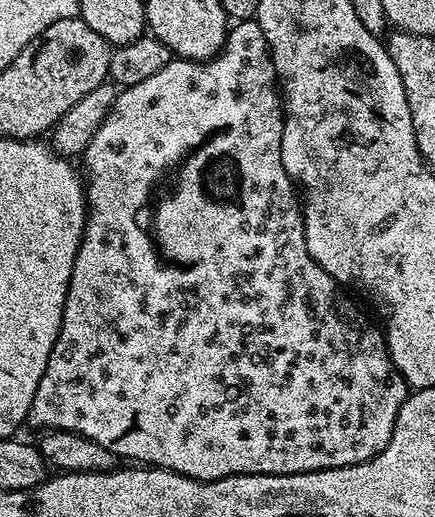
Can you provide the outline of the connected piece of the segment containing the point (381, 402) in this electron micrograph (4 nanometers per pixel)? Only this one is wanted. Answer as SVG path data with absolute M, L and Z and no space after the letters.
M253 18L253 19L245 19L245 20L242 20L242 21L239 21L239 22L236 22L236 23L235 23L235 24L234 24L234 26L232 26L232 27L231 27L231 28L230 28L230 30L228 30L228 33L227 33L227 41L226 41L226 43L224 43L224 44L223 44L223 49L222 49L222 51L220 51L220 52L219 52L219 54L217 54L217 55L214 55L214 56L213 56L213 57L212 57L212 58L211 58L211 59L209 59L209 60L206 60L206 61L196 61L196 60L194 60L194 59L180 59L180 58L178 58L178 57L175 57L175 58L172 58L172 60L171 60L171 62L170 62L170 63L166 63L166 65L165 65L165 66L163 66L163 67L162 67L162 68L161 68L161 69L160 69L160 71L158 71L158 72L157 72L157 73L153 73L153 77L149 77L149 78L147 78L147 79L146 79L146 80L145 80L145 81L137 81L137 85L133 85L133 86L132 86L132 87L125 87L125 88L122 88L122 90L120 90L120 91L119 91L119 92L118 92L118 94L116 94L116 97L115 97L115 100L114 100L114 101L113 101L113 105L112 105L112 106L111 106L111 108L110 108L110 109L108 109L108 110L107 110L107 115L106 115L106 117L104 117L104 119L102 119L102 121L101 121L101 122L99 122L99 128L98 128L98 129L97 129L97 133L93 133L93 137L92 137L92 138L91 138L91 140L90 140L90 141L89 141L89 145L88 145L88 146L87 146L87 147L86 147L86 148L85 148L85 149L84 149L84 151L83 151L83 153L82 153L82 156L81 156L81 162L83 162L83 167L84 167L84 168L83 168L83 167L82 167L82 170L83 170L83 171L84 171L84 172L85 172L85 190L86 190L86 193L87 193L87 223L86 223L86 224L85 224L85 226L84 226L84 227L83 227L83 240L82 240L82 241L81 241L81 245L80 245L80 246L79 246L79 252L78 252L78 253L77 253L77 261L76 261L76 262L75 262L75 264L74 264L74 265L73 265L73 277L72 277L72 278L71 278L71 280L70 280L70 281L69 281L69 289L68 289L68 290L67 290L67 296L66 296L66 297L65 297L65 309L64 309L64 310L63 310L63 320L62 320L62 321L61 321L61 329L60 329L60 330L59 330L59 332L58 332L58 333L57 333L57 341L56 341L56 342L55 342L55 344L54 344L54 345L53 345L53 353L49 353L49 361L48 361L48 362L47 362L47 364L46 364L46 365L45 365L45 373L44 373L44 374L43 374L43 376L42 376L42 377L41 377L41 385L37 385L37 393L33 393L33 405L32 405L32 406L31 406L31 414L30 414L30 416L29 416L29 423L30 423L30 426L32 426L32 425L33 425L33 426L35 426L35 427L43 427L43 428L39 428L39 429L42 429L42 430L43 430L43 431L44 431L44 432L48 432L48 431L71 431L71 432L73 432L73 434L74 434L74 435L84 435L84 436L85 436L85 437L89 437L89 441L97 441L97 445L105 445L105 449L109 449L109 450L110 450L110 451L111 451L111 452L113 452L113 454L114 454L114 455L115 455L115 456L116 456L116 457L118 457L118 458L119 458L119 459L120 459L120 460L123 460L123 459L127 459L127 460L123 460L123 461L134 461L134 462L135 462L135 463L136 463L136 464L139 464L139 465L150 465L150 466L152 466L152 467L163 467L163 468L164 468L164 469L166 469L166 470L167 470L167 471L175 471L175 472L177 472L177 474L178 474L178 475L184 475L184 476L185 476L185 477L189 477L189 478L190 478L190 479L200 479L200 480L201 480L201 481L217 481L217 480L218 480L218 479L224 479L224 478L225 478L225 477L233 477L233 476L234 476L234 475L296 475L296 474L297 474L297 473L309 473L309 472L310 472L310 471L324 471L324 470L325 470L325 469L337 469L337 468L338 468L338 467L344 467L344 466L345 466L345 465L357 465L357 464L358 464L358 463L360 463L360 462L361 462L361 461L369 461L369 460L370 460L370 459L371 459L371 458L372 458L372 457L374 457L374 456L375 456L375 455L376 455L376 454L377 454L377 453L381 453L381 449L385 449L385 445L389 445L389 437L393 437L393 429L394 429L394 428L395 428L395 422L396 422L396 421L397 421L397 413L398 413L398 412L399 412L399 410L400 410L400 409L401 409L401 405L402 405L402 404L403 404L403 403L404 403L404 401L405 401L405 400L406 400L406 399L407 399L407 396L408 396L408 394L409 394L409 388L408 388L408 385L407 385L407 382L406 382L406 381L404 381L404 380L403 380L403 378L402 378L402 377L401 377L401 373L400 373L400 372L399 372L399 371L398 371L398 369L396 369L396 367L395 367L395 366L394 366L394 365L393 365L393 361L392 361L392 360L391 360L391 355L390 355L390 353L388 353L388 352L387 352L387 336L386 336L386 334L385 334L385 331L384 331L384 328L383 328L383 327L382 327L382 326L380 326L380 324L379 324L379 323L378 323L378 322L375 322L375 323L376 323L376 324L375 324L375 323L370 323L370 321L369 321L369 320L367 320L367 315L366 315L366 313L365 313L365 312L363 312L363 311L362 311L362 309L361 309L361 308L359 308L359 307L358 307L358 305L357 305L357 304L355 304L355 303L354 303L354 301L353 301L353 300L351 300L351 299L350 299L350 297L349 297L349 296L347 296L347 295L346 295L346 293L345 293L345 292L343 292L343 291L346 291L346 290L344 290L344 288L343 288L343 287L342 287L342 286L340 286L340 284L338 284L338 283L336 283L336 282L335 282L335 278L333 278L333 276L331 276L331 275L330 275L330 274L329 274L329 273L327 273L327 272L326 272L326 271L325 271L325 269L323 269L323 268L322 268L322 267L321 267L321 265L320 265L320 264L319 264L319 262L317 262L317 261L316 261L316 260L315 260L315 258L314 258L314 256L312 256L312 255L311 255L311 253L310 253L310 251L309 251L309 249L308 249L308 248L307 248L307 241L306 241L306 229L305 229L305 228L304 228L304 227L303 227L303 209L302 209L302 206L301 206L301 199L300 199L300 196L299 196L299 195L298 195L298 194L297 194L297 187L296 187L296 184L294 184L294 183L292 183L292 182L291 182L291 178L289 178L289 176L287 176L287 174L286 174L286 173L285 173L285 169L284 169L284 168L283 168L283 162L282 162L282 161L281 161L281 137L282 137L282 136L283 136L283 117L284 117L284 114L285 114L285 111L284 111L284 108L283 108L283 107L282 107L282 106L281 106L281 95L280 95L280 92L279 92L279 91L278 91L278 90L277 90L277 80L276 80L276 77L275 77L275 66L274 66L274 65L273 65L273 61L272 61L272 60L271 60L271 50L270 50L270 49L269 49L269 41L265 41L265 33L264 33L264 32L263 32L263 30L262 30L262 29L261 29L261 25L260 25L260 24L259 24L259 20L258 20L258 18Z

